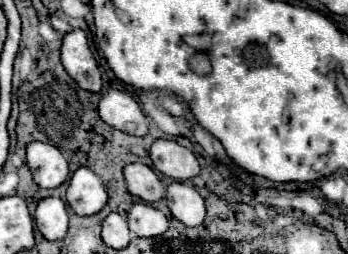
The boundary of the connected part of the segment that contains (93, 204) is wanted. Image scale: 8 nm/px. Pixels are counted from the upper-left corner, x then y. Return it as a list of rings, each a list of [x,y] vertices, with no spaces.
[[[85,166],[77,168],[67,186],[67,202],[79,216],[97,214],[107,202],[107,192],[101,178]]]

